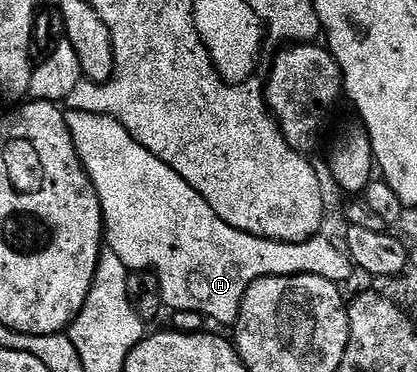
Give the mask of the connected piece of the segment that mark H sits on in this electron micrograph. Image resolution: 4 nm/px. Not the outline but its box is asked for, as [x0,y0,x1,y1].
[65,111,355,326]

